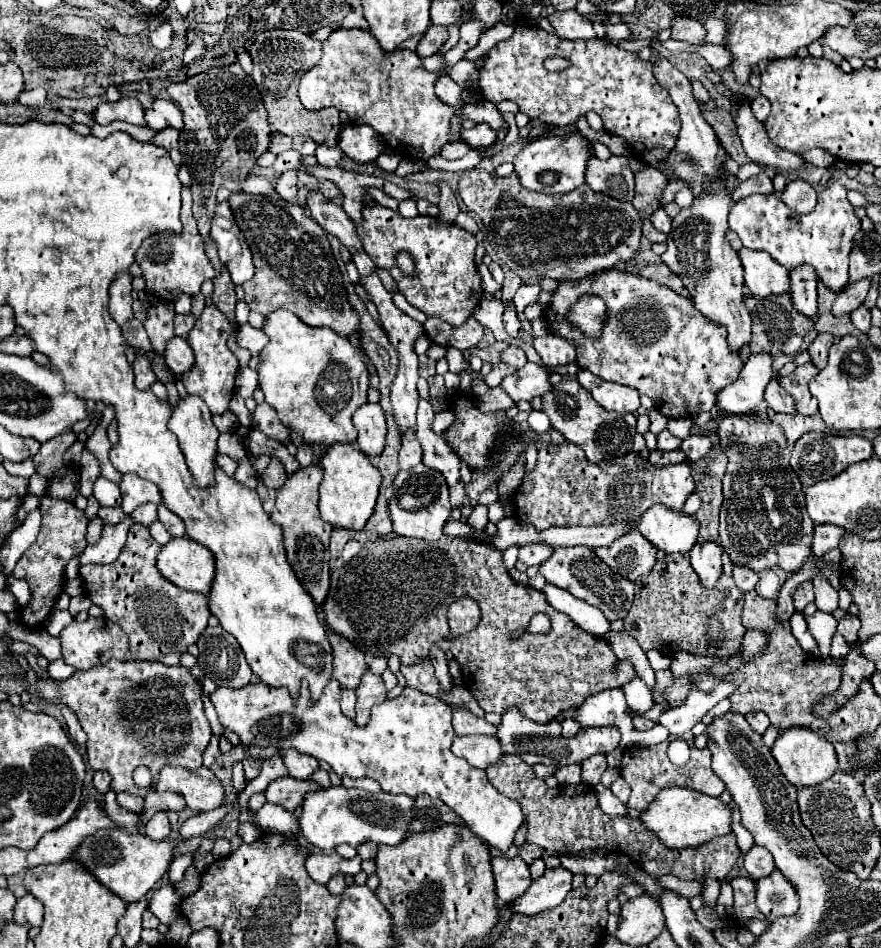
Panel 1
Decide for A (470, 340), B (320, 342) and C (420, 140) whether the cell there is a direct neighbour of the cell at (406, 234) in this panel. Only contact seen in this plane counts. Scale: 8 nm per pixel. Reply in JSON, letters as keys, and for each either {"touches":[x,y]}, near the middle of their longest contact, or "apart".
{"A":{"touches":[448,322]},"B":"apart","C":"apart"}

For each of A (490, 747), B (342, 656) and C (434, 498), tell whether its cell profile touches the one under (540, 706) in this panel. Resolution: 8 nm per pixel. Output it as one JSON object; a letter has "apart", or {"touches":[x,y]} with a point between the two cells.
{"A":"apart","B":{"touches":[346,638]},"C":{"touches":[417,538]}}

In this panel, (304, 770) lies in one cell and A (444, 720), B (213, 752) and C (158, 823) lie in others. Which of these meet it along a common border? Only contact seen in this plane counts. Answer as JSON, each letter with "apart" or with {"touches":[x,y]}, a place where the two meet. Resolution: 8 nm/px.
{"A":{"touches":[300,753]},"B":"apart","C":"apart"}

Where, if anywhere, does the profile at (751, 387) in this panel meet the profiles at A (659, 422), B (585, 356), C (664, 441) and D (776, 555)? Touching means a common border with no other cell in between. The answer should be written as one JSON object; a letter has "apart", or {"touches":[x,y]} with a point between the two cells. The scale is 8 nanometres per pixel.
{"A":"apart","B":{"touches":[728,384]},"C":"apart","D":{"touches":[735,414]}}

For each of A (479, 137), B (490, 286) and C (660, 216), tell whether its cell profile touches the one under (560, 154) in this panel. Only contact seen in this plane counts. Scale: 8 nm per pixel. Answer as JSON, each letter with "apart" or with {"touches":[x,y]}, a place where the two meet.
{"A":"apart","B":"apart","C":"apart"}

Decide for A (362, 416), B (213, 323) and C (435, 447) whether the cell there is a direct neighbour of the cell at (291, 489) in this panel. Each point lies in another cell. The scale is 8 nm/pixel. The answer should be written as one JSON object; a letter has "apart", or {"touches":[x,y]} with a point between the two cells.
{"A":"apart","B":"apart","C":"apart"}

